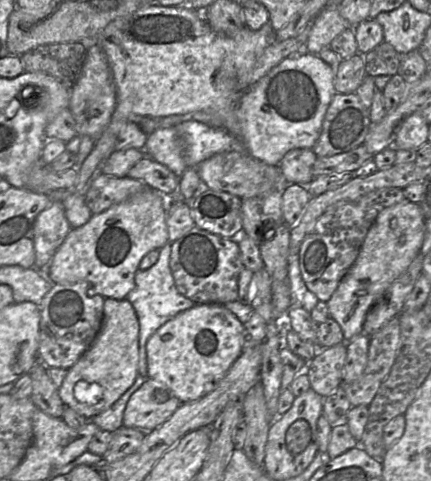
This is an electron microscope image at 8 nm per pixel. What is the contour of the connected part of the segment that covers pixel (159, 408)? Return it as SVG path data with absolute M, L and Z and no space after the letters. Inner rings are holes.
M147 379L130 397L123 413L123 427L138 429L147 435L174 414L181 402L169 391L170 398L164 403L158 403L154 398L156 390L168 389L159 382Z

